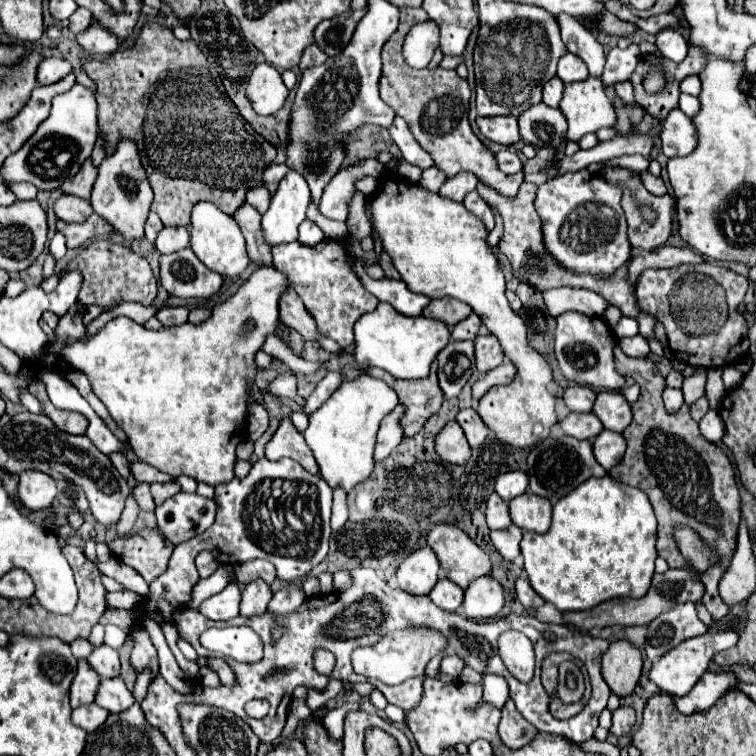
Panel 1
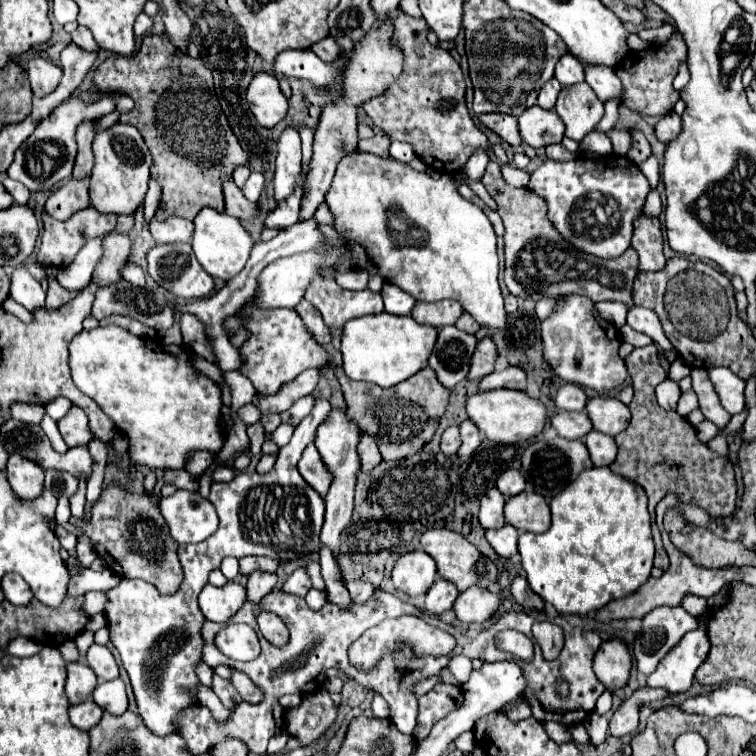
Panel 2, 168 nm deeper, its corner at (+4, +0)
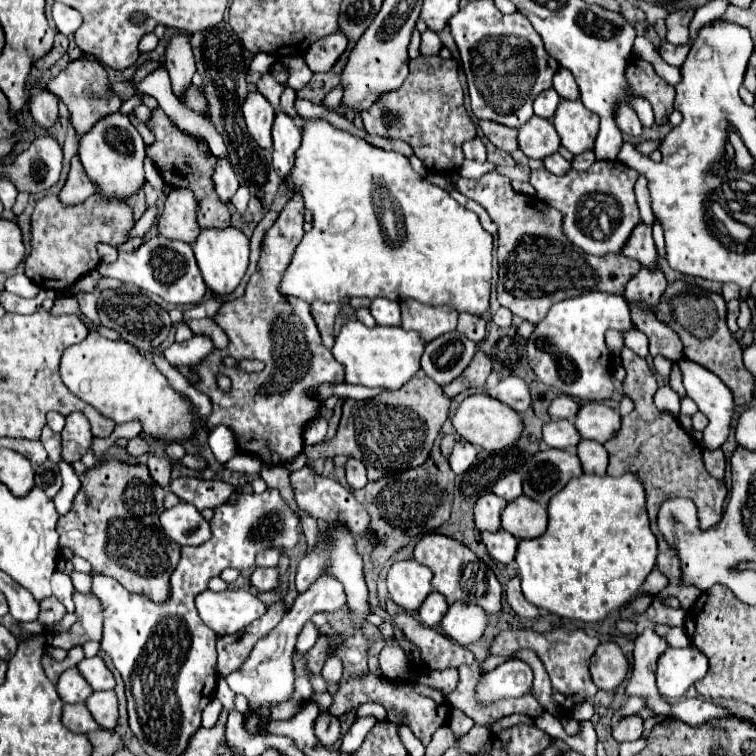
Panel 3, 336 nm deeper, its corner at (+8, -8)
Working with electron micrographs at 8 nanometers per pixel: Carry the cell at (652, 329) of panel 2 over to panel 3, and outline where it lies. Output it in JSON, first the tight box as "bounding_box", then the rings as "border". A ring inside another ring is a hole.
{"bounding_box":[528,292,636,402],"border":[[[590,292],[590,294],[582,294],[576,298],[568,298],[562,302],[556,302],[548,316],[536,324],[536,330],[532,332],[532,336],[528,338],[528,362],[532,366],[532,370],[536,372],[538,380],[556,388],[558,392],[564,392],[572,398],[580,398],[580,400],[590,400],[590,402],[604,402],[612,396],[614,392],[614,382],[612,382],[612,354],[604,342],[604,334],[606,330],[618,330],[620,332],[629,331],[636,328],[632,324],[632,316],[630,316],[630,308],[628,302],[624,300],[624,296],[616,296],[616,294],[606,294],[606,292]]]}

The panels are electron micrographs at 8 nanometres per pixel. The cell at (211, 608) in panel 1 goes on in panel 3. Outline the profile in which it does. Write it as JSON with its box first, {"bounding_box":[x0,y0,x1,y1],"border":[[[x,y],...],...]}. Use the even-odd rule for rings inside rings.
{"bounding_box":[196,588,266,636],"border":[[[228,588],[224,592],[204,590],[196,596],[196,608],[202,622],[218,636],[238,632],[266,612],[264,602],[240,588]]]}

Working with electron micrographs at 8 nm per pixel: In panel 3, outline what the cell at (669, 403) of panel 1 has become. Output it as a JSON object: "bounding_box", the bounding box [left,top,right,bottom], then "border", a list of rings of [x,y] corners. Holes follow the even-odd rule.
{"bounding_box":[654,386,680,416],"border":[[[670,386],[658,388],[654,402],[656,402],[656,408],[660,408],[662,412],[670,412],[672,416],[676,416],[680,412],[680,396]]]}

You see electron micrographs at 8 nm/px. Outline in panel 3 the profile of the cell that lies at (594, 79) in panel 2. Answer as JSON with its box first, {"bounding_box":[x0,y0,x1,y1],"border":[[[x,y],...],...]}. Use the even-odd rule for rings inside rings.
{"bounding_box":[616,104,642,138],"border":[[[618,104],[618,108],[616,108],[616,126],[622,132],[626,132],[630,136],[636,136],[636,138],[642,132],[642,124],[640,124],[636,112],[632,112],[632,108],[628,108],[628,104]]]}

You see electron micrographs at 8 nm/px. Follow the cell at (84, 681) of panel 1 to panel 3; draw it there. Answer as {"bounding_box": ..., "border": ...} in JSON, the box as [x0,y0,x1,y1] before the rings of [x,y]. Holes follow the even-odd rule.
{"bounding_box":[56,668,92,704],"border":[[[78,668],[66,670],[60,676],[56,688],[58,688],[58,694],[60,694],[62,702],[66,702],[66,704],[86,702],[86,698],[92,694],[92,688],[88,688],[88,682],[84,680],[84,676],[80,676]]]}

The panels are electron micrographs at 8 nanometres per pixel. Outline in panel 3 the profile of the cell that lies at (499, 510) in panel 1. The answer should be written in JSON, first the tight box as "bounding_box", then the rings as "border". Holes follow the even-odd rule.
{"bounding_box":[474,492,508,532],"border":[[[488,492],[484,496],[478,498],[476,506],[474,506],[474,520],[476,520],[476,528],[480,532],[488,530],[488,532],[496,532],[500,530],[500,514],[506,508],[508,502],[500,500],[500,496]]]}

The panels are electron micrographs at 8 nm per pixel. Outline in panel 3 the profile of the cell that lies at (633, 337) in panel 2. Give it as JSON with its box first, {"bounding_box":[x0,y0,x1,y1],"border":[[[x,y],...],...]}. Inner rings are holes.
{"bounding_box":[624,330,648,356],"border":[[[630,330],[624,334],[624,344],[638,356],[648,356],[648,338],[640,330]]]}

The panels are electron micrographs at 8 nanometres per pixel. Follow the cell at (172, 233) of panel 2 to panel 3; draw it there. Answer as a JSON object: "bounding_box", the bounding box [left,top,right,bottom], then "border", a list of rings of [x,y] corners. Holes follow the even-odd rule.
{"bounding_box":[156,188,200,244],"border":[[[174,188],[164,200],[164,208],[156,218],[158,234],[168,240],[194,244],[200,234],[196,224],[196,200],[190,190]]]}

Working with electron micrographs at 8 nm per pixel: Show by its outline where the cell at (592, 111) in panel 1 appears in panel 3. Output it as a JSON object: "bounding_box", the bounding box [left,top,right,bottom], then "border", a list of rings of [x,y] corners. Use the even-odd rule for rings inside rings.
{"bounding_box":[554,98,600,154],"border":[[[580,98],[562,100],[554,114],[554,126],[562,138],[562,146],[572,154],[582,154],[594,146],[600,128],[600,116],[588,112]]]}

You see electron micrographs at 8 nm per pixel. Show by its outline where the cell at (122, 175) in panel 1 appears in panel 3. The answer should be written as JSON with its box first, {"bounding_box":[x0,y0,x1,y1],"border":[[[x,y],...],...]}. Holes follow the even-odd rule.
{"bounding_box":[78,114,146,202],"border":[[[108,114],[102,118],[88,134],[80,138],[78,146],[80,162],[88,174],[88,178],[96,184],[96,194],[114,202],[128,202],[142,186],[144,186],[144,160],[146,160],[146,144],[140,132],[132,126],[128,116],[124,114]]]}

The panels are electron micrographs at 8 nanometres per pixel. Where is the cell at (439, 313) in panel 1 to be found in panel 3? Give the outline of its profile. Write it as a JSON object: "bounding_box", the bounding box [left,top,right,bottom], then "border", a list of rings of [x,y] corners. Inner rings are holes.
{"bounding_box":[402,300,458,342],"border":[[[404,300],[402,328],[416,330],[424,342],[430,342],[446,332],[456,330],[458,312],[452,306],[426,306],[416,300]]]}

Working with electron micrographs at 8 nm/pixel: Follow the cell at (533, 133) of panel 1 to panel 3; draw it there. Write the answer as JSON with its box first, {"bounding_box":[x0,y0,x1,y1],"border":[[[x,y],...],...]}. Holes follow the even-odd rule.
{"bounding_box":[518,116,560,158],"border":[[[532,116],[528,124],[520,126],[518,130],[518,144],[520,150],[528,158],[546,158],[560,148],[560,136],[550,120]]]}

